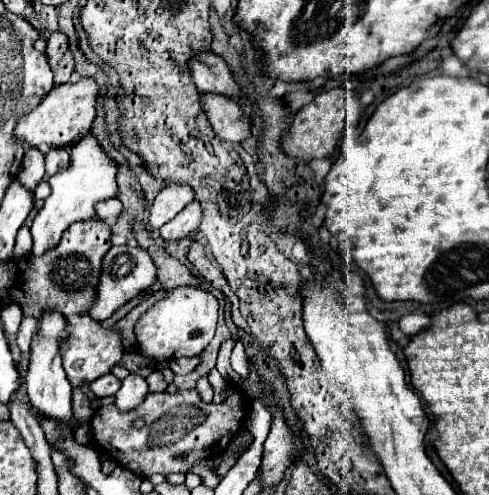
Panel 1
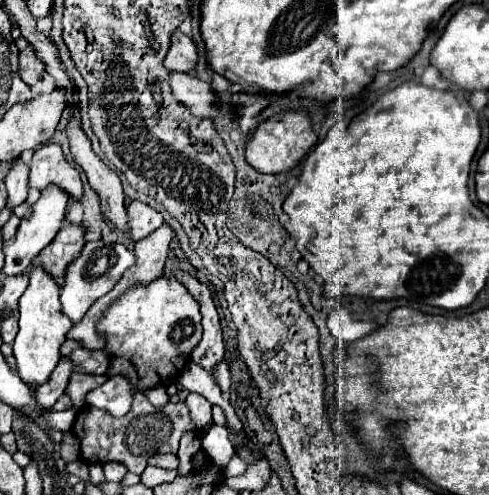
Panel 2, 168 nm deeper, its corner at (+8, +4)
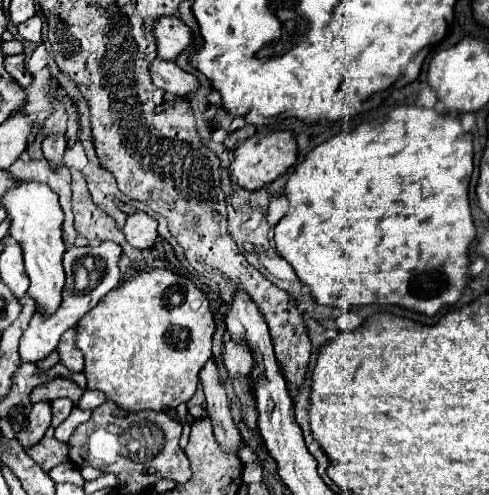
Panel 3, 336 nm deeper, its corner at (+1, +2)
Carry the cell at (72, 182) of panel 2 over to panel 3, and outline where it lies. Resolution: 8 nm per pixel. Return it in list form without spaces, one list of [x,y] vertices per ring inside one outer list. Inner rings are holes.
[[[62,134],[56,136],[46,136],[42,142],[42,152],[44,160],[48,160],[50,168],[56,172],[58,168],[64,166],[64,152],[66,152],[66,138]]]

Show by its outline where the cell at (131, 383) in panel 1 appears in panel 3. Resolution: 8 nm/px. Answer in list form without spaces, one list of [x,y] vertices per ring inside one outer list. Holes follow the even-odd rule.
[[[86,390],[78,402],[80,408],[84,410],[94,410],[102,404],[102,392],[96,392],[96,390]]]

